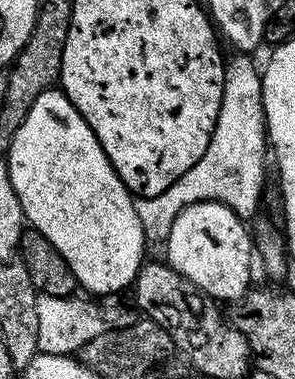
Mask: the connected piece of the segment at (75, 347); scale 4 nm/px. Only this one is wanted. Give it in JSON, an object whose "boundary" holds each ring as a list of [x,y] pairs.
{"boundary":[[[81,295],[73,296],[43,296],[38,297],[38,313],[40,314],[41,336],[38,338],[39,352],[69,356],[81,353],[82,347],[92,338],[100,334],[108,334],[108,330],[124,330],[140,319],[139,313],[129,303],[110,304],[114,302],[99,302],[94,298],[81,300]]]}

